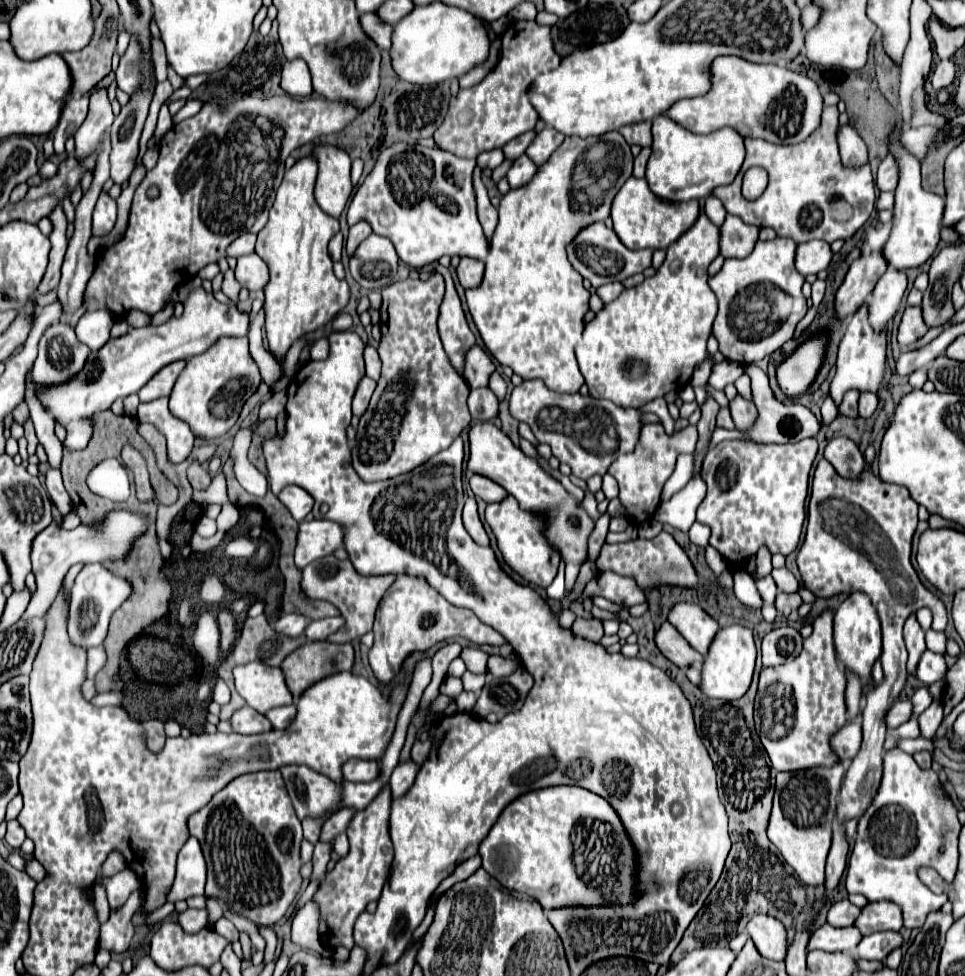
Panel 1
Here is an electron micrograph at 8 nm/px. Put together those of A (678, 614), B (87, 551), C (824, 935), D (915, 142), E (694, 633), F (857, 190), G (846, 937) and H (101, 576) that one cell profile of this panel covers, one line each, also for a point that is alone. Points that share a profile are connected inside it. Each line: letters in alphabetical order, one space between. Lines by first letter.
A E
B
C G
D
F
H

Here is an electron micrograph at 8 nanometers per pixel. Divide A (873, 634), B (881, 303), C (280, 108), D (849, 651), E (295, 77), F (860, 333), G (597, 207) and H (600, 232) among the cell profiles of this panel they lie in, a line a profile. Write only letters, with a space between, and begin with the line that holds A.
A D
B
C
E
F
G
H

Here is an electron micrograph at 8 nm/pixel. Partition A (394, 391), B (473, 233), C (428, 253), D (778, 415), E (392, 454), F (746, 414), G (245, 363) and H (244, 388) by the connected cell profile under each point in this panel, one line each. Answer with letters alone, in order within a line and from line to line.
A E
B C
D
F
G H

